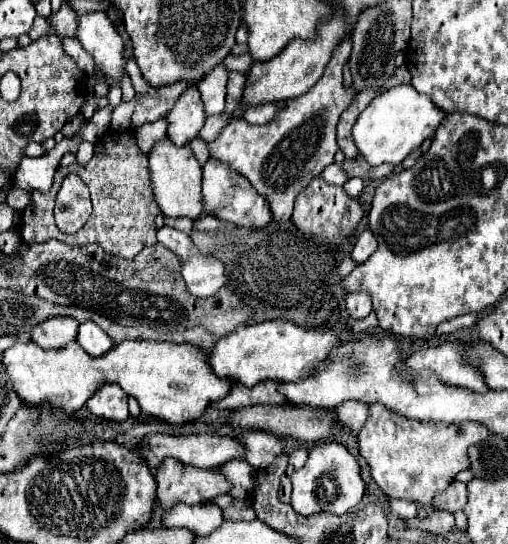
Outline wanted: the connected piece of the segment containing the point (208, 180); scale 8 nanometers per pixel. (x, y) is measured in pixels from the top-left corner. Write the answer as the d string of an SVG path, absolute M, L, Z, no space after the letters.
M208 160L202 170L204 170L202 196L206 202L208 214L212 214L224 222L230 222L230 224L236 224L242 228L252 228L252 230L262 230L270 224L272 212L268 208L266 198L258 196L256 190L250 186L250 182L242 174L236 174L230 166L224 166L222 162L212 162L212 160Z

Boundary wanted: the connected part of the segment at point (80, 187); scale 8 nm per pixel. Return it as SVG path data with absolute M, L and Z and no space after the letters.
M70 174L62 182L62 188L56 196L56 210L54 210L56 226L68 234L78 232L86 224L90 214L92 202L88 186L76 174Z

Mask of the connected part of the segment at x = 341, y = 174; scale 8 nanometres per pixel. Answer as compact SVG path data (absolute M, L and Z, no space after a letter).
M334 162L332 166L328 166L328 168L322 172L322 178L328 180L328 184L338 184L338 186L344 186L346 180L348 180L346 172L344 172L342 166L336 164L336 162Z

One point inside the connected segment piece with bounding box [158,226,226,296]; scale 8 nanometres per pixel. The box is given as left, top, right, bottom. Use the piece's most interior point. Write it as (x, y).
(204, 274)

